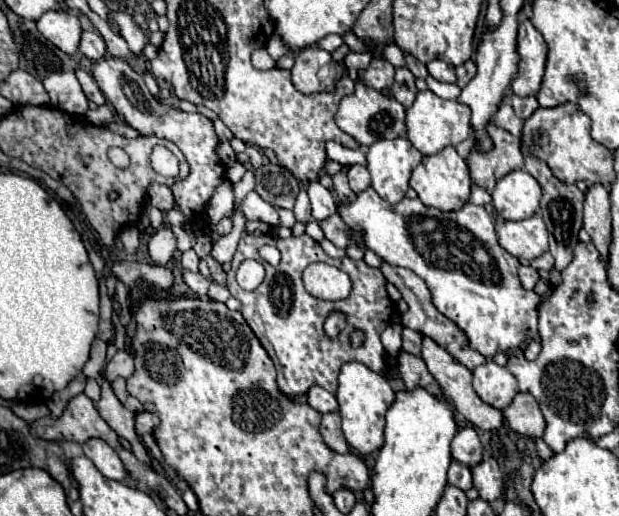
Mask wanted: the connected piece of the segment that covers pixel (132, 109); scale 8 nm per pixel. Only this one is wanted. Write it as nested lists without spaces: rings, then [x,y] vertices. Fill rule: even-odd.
[[[101,58],[93,62],[93,80],[101,88],[103,96],[113,104],[119,118],[123,118],[129,126],[137,128],[145,136],[157,136],[175,142],[175,146],[185,154],[189,162],[189,176],[183,182],[177,182],[171,186],[177,202],[177,210],[181,210],[187,216],[199,216],[205,210],[205,204],[209,202],[215,188],[225,180],[225,166],[215,154],[215,146],[219,144],[219,138],[213,130],[213,124],[209,118],[201,114],[189,114],[183,110],[169,108],[161,102],[157,102],[151,92],[145,86],[145,80],[139,72],[133,70],[133,66],[127,60],[121,58]]]

